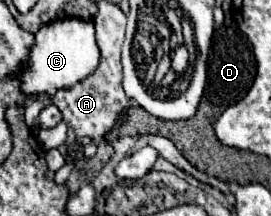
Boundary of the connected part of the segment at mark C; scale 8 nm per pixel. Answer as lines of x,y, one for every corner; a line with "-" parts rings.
58,19
54,23
46,23
36,33
36,45
30,49
30,63
26,71
22,71
22,91
26,95
40,95
72,87
74,83
86,79
86,75
94,73
94,67
98,67
100,51
94,37
94,23
84,19

